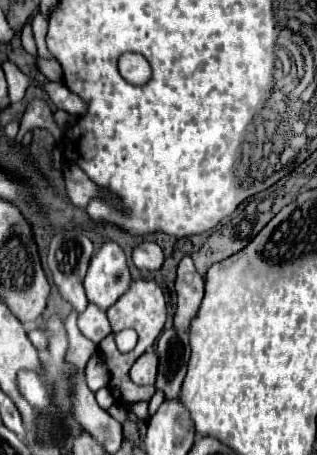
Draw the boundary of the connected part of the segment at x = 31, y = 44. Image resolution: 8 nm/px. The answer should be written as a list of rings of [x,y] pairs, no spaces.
[[[28,18],[28,22],[24,24],[21,33],[21,42],[22,47],[24,50],[33,56],[34,58],[37,57],[37,48],[33,37],[32,27],[31,27],[32,18]]]

